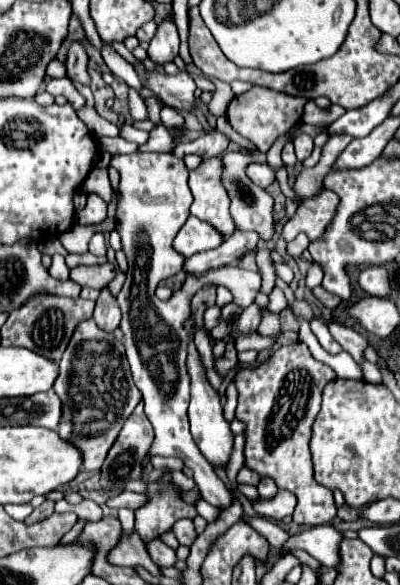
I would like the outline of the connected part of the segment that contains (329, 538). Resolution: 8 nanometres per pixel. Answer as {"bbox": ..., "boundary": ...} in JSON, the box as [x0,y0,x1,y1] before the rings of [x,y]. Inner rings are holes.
{"bbox":[285,524,341,568],"boundary":[[[323,524],[323,526],[313,526],[297,536],[291,536],[289,542],[285,544],[285,550],[301,548],[321,564],[333,568],[339,558],[339,554],[335,552],[339,542],[341,542],[341,532],[331,524]]]}

